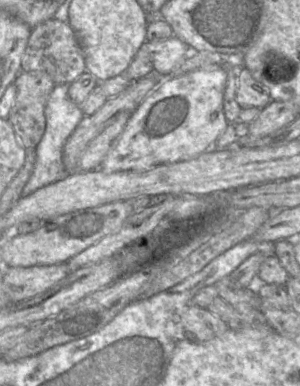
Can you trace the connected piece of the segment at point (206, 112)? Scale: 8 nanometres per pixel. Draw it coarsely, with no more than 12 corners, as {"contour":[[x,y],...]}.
{"contour":[[227,71],[162,78],[98,169],[191,160],[228,127]]}

